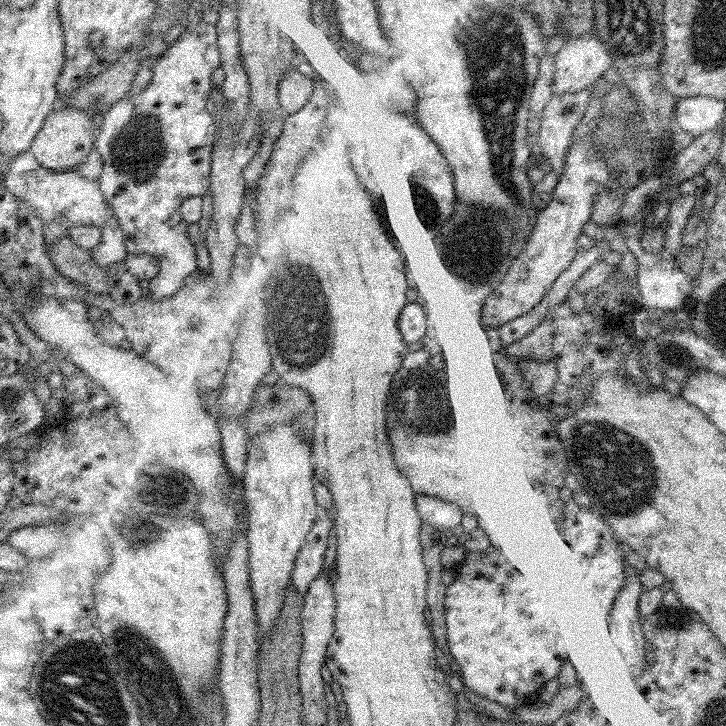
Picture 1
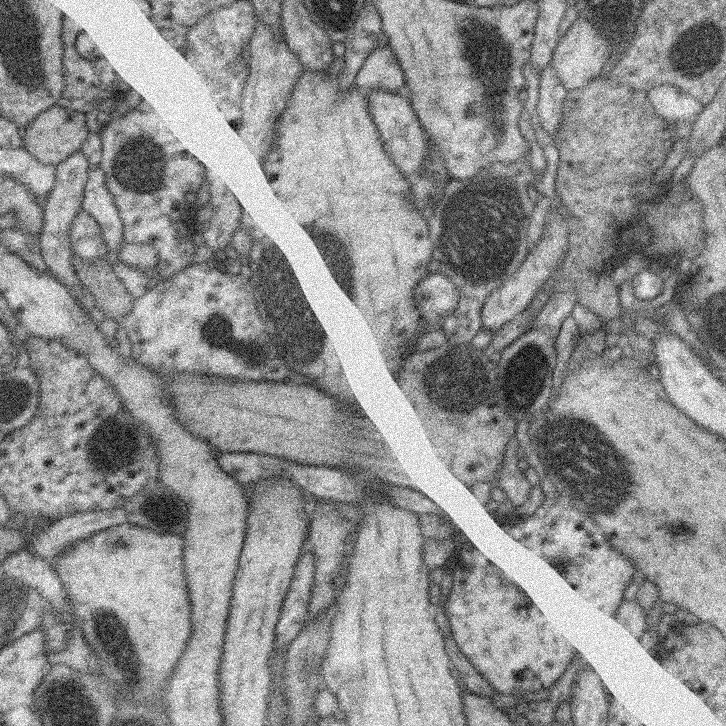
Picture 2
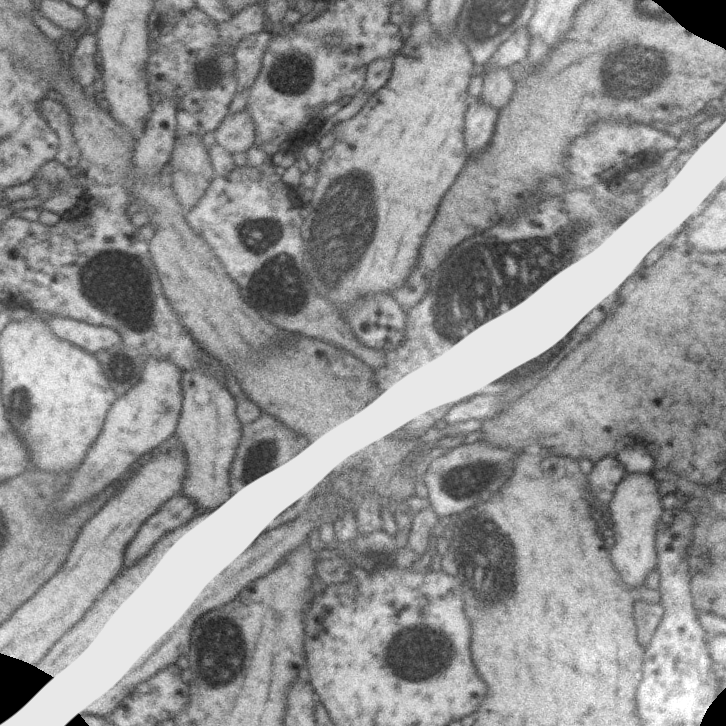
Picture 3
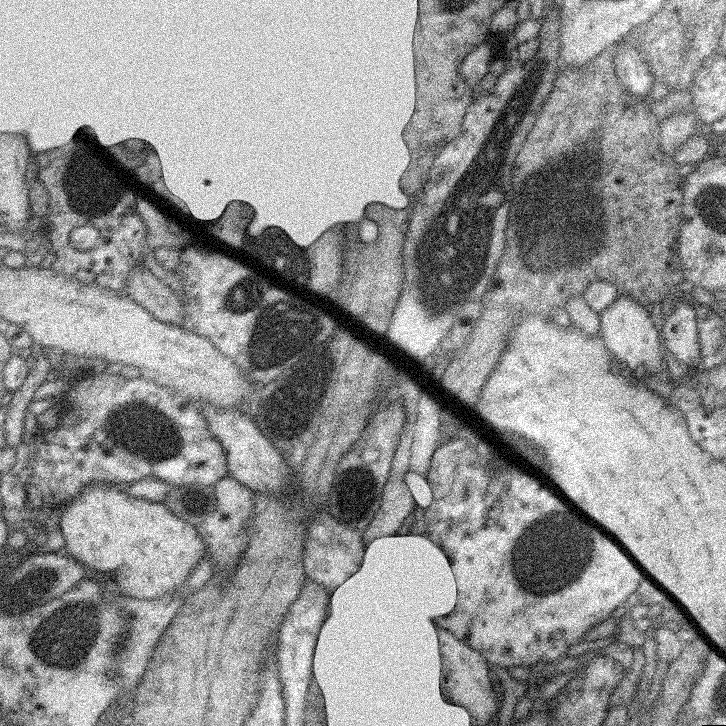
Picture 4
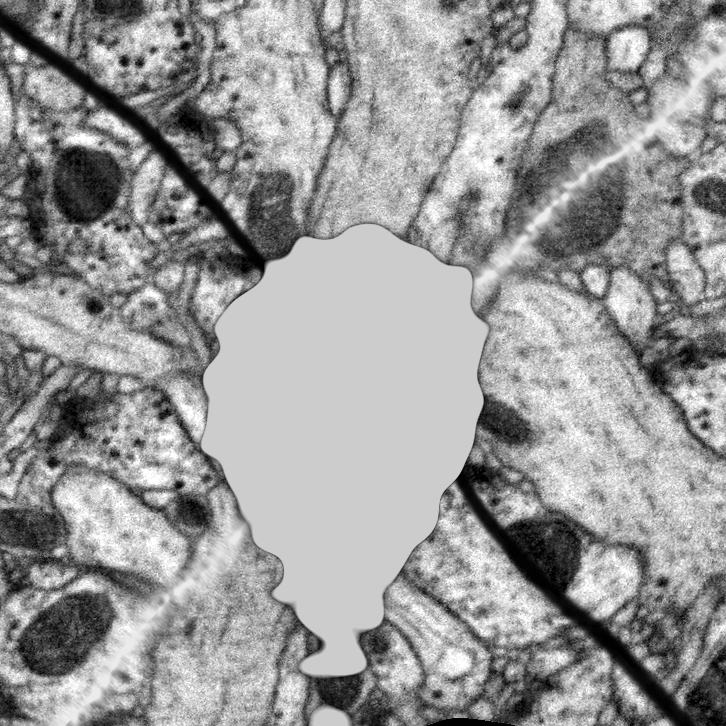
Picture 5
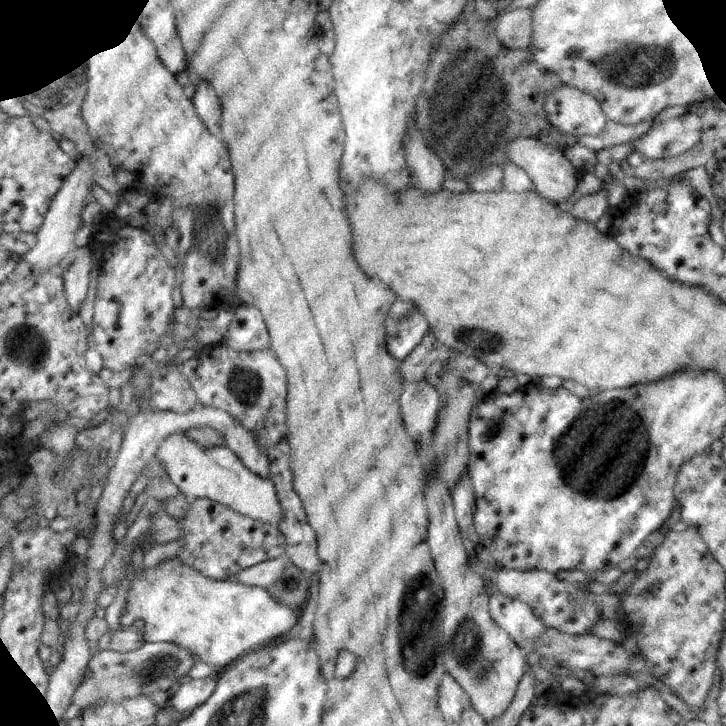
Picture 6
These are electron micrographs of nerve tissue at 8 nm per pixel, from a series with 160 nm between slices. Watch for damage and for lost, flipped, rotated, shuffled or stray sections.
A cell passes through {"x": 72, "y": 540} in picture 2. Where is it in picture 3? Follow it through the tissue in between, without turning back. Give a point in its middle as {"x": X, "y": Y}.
{"x": 91, "y": 339}

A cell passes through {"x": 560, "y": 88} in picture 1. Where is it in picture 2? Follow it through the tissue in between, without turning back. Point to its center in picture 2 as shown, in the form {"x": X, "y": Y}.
{"x": 581, "y": 52}

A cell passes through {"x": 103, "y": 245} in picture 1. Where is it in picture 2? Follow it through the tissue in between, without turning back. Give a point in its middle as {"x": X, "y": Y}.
{"x": 100, "y": 202}

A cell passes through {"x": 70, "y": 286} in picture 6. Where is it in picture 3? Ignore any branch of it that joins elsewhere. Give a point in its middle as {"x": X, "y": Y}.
{"x": 237, "y": 135}

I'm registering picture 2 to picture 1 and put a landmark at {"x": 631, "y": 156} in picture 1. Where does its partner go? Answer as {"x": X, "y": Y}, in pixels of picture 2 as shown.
{"x": 620, "y": 160}

